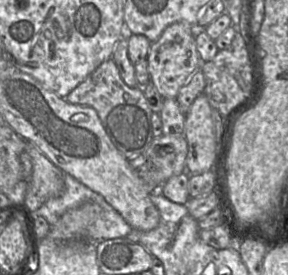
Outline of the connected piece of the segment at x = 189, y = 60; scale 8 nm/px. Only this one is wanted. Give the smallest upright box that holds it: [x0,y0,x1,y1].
[146,22,203,99]

